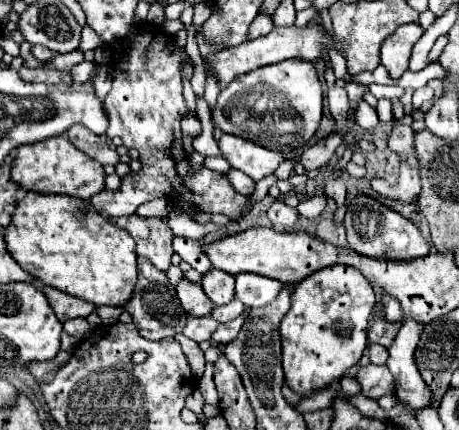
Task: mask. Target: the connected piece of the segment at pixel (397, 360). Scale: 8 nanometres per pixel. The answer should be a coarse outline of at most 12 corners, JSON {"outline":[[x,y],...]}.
{"outline":[[406,317],[388,347],[396,395],[412,413],[430,405],[414,365],[424,325]]}

